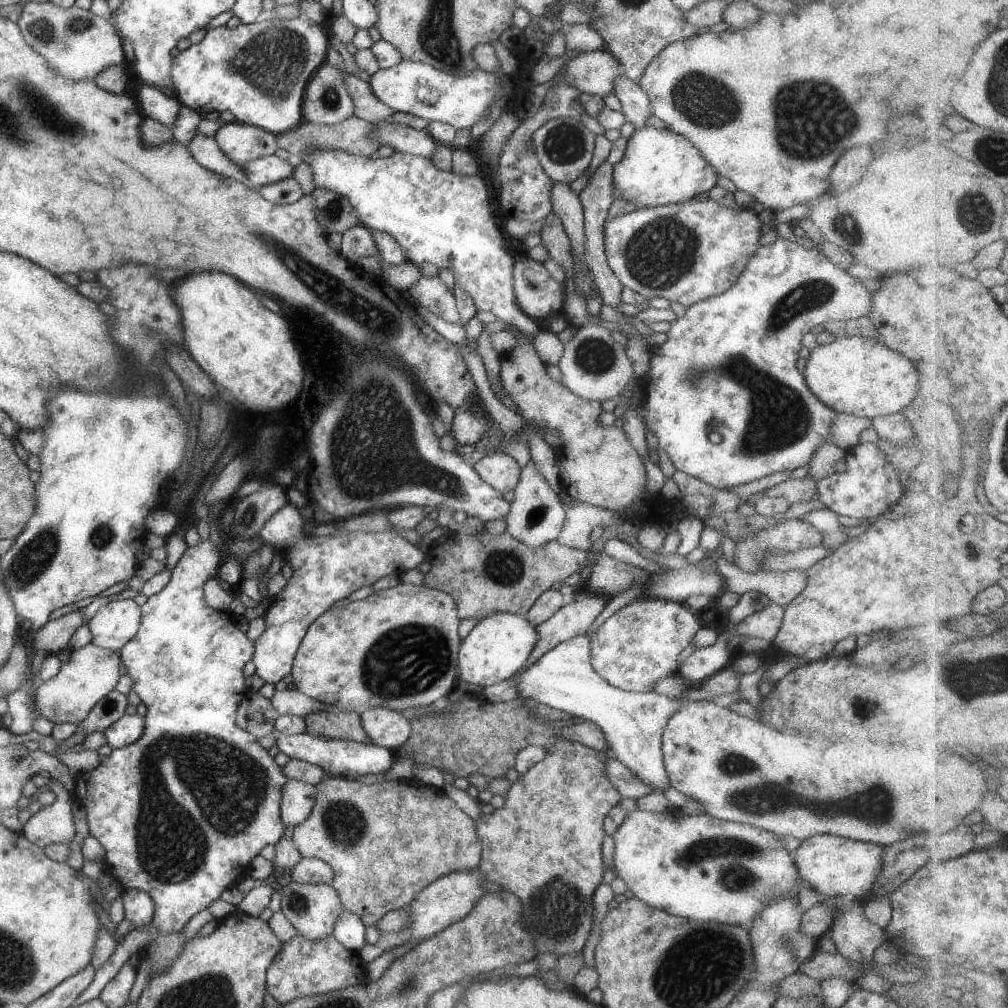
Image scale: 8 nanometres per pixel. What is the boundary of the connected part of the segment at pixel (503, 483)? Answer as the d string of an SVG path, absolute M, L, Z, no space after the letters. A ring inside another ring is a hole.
M501 452L486 453L472 465L486 484L502 493L514 490L522 474L518 461Z

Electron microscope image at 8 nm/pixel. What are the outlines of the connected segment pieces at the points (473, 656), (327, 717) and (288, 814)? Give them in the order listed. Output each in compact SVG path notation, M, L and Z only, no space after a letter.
M507 612L492 613L479 620L459 646L458 681L478 686L492 686L514 676L528 660L538 642L536 627L523 615Z
M328 705L322 712L314 712L304 716L306 734L310 736L324 736L324 738L338 738L362 744L372 743L363 729L361 715L357 711L344 711L335 705Z
M288 779L282 788L282 800L280 808L284 826L300 826L307 816L316 800L316 787L306 784L302 780Z

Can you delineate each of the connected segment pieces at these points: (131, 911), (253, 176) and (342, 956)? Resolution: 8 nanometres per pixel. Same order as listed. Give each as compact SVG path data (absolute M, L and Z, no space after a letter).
M125 889L121 893L121 898L124 902L125 919L132 926L144 928L152 922L155 904L154 900L150 898L150 894L138 889Z
M268 155L246 162L243 172L246 174L246 178L259 188L292 178L294 159L285 160L276 155Z
M298 933L292 940L282 943L280 952L276 954L266 972L268 994L279 1002L280 1006L296 998L310 998L341 988L362 986L365 978L364 962L358 953L348 950L332 934L328 934L322 940L308 940Z

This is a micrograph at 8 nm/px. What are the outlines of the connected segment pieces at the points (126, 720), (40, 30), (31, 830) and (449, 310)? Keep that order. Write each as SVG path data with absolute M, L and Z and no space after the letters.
M124 713L114 724L104 730L106 744L112 749L119 749L123 746L136 742L144 732L144 717L136 714Z
M30 1L23 6L17 23L18 27L21 27L24 32L25 41L38 54L46 58L48 68L54 70L56 74L64 76L64 78L70 78L70 80L93 80L102 70L106 70L106 66L126 64L129 58L128 47L125 41L118 36L118 30L113 26L111 20L96 16L89 10L76 7L76 5L63 9L52 4L51 1L40 3Z
M50 778L47 783L50 791L58 796L56 802L33 814L23 825L22 832L30 842L40 848L56 843L69 844L76 834L70 808L70 793L58 780Z
M438 274L420 277L408 292L421 306L428 308L442 321L460 325L456 298Z

